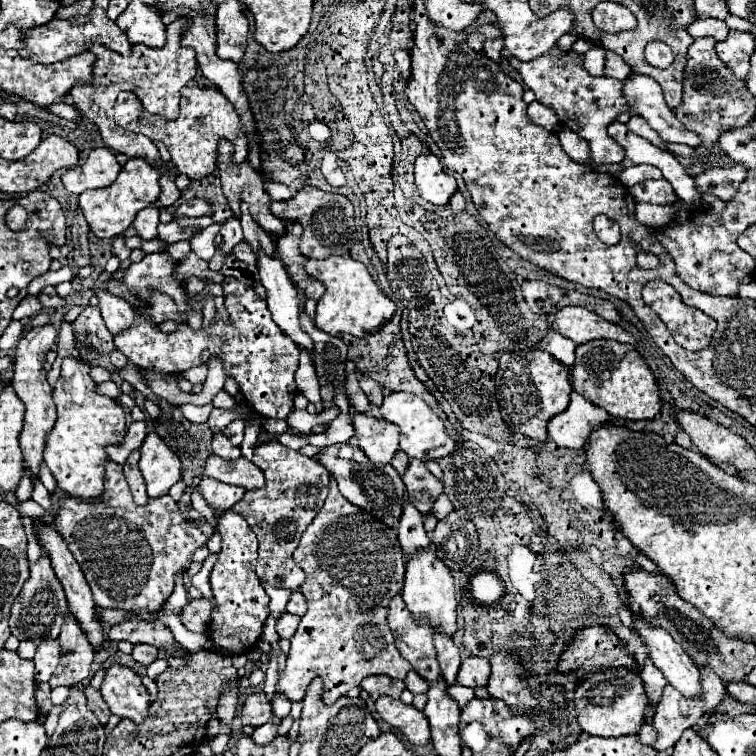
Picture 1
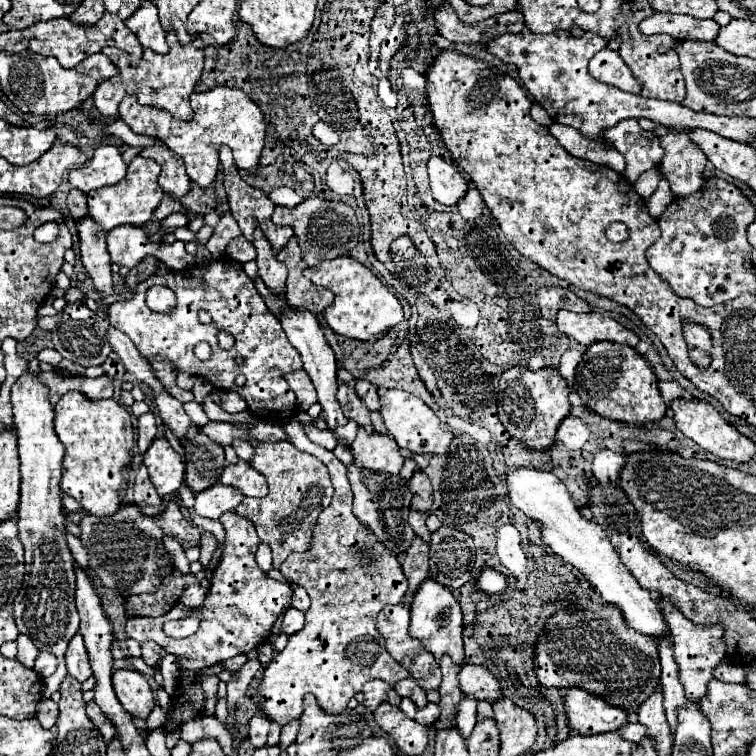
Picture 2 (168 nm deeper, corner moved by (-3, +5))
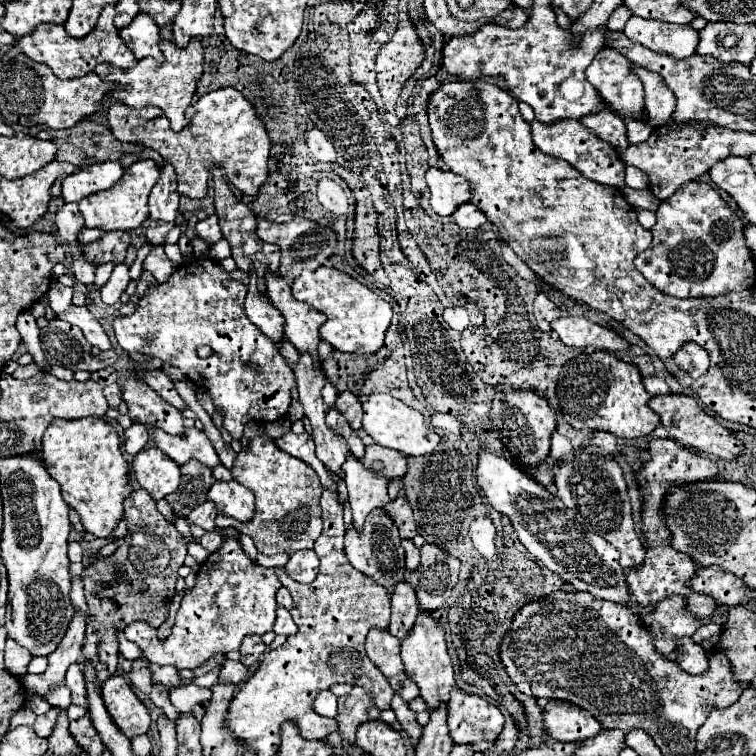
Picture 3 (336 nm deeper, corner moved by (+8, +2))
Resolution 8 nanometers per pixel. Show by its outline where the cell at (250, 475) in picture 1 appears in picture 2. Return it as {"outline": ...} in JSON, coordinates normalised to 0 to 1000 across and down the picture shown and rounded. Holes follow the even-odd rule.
{"outline":[[[320,607],[312,615],[296,618],[296,626],[291,628],[291,639],[315,644],[328,657],[349,657],[354,652],[349,628],[339,626],[339,620],[333,620],[333,615]]]}

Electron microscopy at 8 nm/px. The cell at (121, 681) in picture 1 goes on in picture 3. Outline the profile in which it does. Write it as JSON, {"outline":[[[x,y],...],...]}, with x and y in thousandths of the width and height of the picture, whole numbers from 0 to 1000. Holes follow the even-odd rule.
{"outline":[[[147,894],[134,907],[134,921],[144,947],[168,976],[192,971],[197,966],[200,947],[194,937],[187,931],[187,926],[176,918],[165,897]]]}

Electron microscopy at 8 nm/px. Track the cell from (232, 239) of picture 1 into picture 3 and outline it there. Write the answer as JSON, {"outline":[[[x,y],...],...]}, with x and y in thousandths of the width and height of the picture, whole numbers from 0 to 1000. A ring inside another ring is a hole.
{"outline":[[[279,283],[279,286],[274,286],[271,291],[263,291],[263,294],[261,294],[261,312],[263,312],[266,317],[271,317],[274,323],[284,323],[287,317],[295,315],[295,310],[292,310],[292,304],[290,304],[290,291],[287,291],[284,283]]]}

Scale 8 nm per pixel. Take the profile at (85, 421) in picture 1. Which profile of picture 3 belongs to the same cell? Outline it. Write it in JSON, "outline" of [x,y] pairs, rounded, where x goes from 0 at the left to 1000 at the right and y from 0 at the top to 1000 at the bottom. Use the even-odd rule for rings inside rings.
{"outline":[[[75,553],[57,577],[57,601],[65,630],[78,638],[83,661],[104,680],[110,698],[126,712],[142,712],[163,685],[163,664],[176,651],[152,563],[136,553]]]}

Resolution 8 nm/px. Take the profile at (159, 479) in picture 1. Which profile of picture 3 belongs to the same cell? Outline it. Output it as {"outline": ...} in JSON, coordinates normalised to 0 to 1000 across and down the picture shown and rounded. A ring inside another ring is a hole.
{"outline":[[[192,593],[192,595],[187,595],[176,606],[176,624],[179,624],[179,632],[181,632],[184,643],[189,648],[194,648],[202,661],[213,661],[213,659],[218,659],[221,653],[226,653],[226,651],[231,651],[237,646],[237,635],[239,635],[237,614],[224,608],[224,603],[218,603],[210,593]]]}

